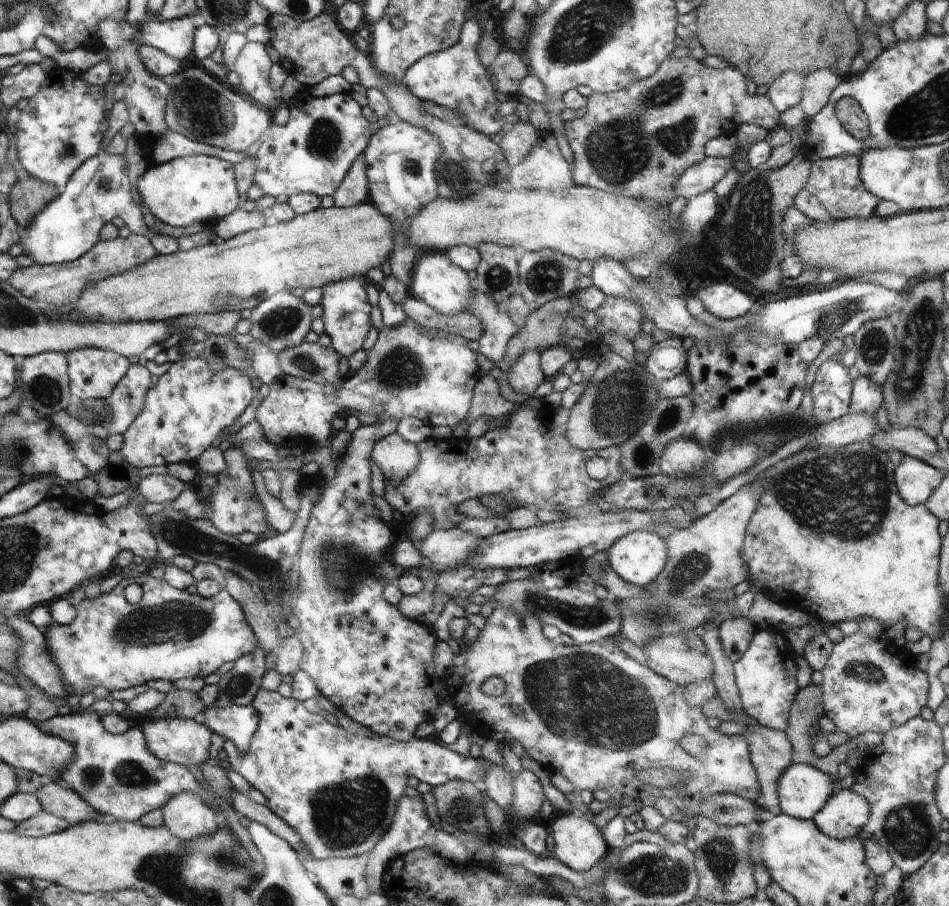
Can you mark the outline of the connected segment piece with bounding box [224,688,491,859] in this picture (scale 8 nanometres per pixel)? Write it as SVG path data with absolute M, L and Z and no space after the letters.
M260 688L250 706L254 707L258 717L250 748L241 753L234 741L227 740L224 748L229 757L228 765L236 769L250 786L262 792L266 798L265 805L274 814L299 832L307 854L314 859L364 856L372 851L374 843L393 822L397 800L404 794L408 776L414 776L432 787L454 779L481 785L491 770L491 763L482 756L477 759L465 757L434 740L414 737L402 742L384 735L354 735L340 725L328 724L320 714L310 714L296 699L282 698L278 691Z

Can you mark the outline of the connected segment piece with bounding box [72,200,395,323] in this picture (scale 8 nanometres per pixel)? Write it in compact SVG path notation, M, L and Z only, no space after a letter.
M370 200L351 207L329 207L296 215L293 219L258 230L246 231L229 241L220 241L196 247L189 251L179 250L171 255L160 255L150 263L133 271L110 277L90 287L74 305L72 315L82 315L91 322L128 323L130 321L171 321L178 317L242 311L253 309L276 295L288 290L301 293L308 288L320 288L325 284L356 275L367 275L375 266L389 260L394 244L393 222L384 216Z

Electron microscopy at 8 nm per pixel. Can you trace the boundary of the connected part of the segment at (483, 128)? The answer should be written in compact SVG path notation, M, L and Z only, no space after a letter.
M473 16L465 20L461 28L460 42L440 52L430 53L417 60L408 68L404 80L405 87L419 100L430 101L443 106L463 120L462 125L469 126L483 135L494 136L500 130L502 116L498 114L498 98L492 90L488 72L476 56L476 44L482 36L482 30Z

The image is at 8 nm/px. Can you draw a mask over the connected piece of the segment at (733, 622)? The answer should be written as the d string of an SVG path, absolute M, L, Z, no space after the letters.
M724 617L718 624L718 634L726 658L734 664L750 644L756 631L749 620L742 617Z

